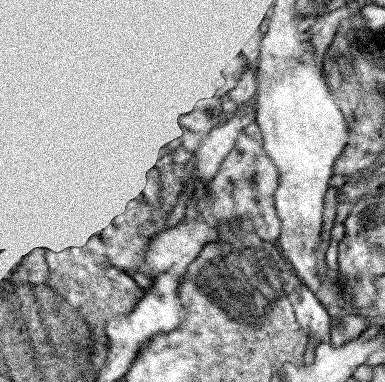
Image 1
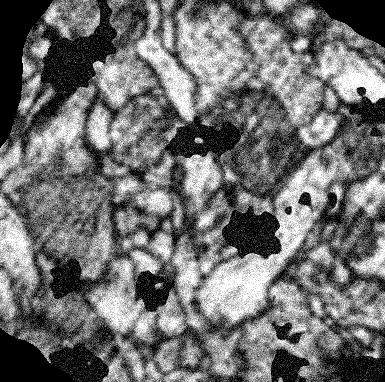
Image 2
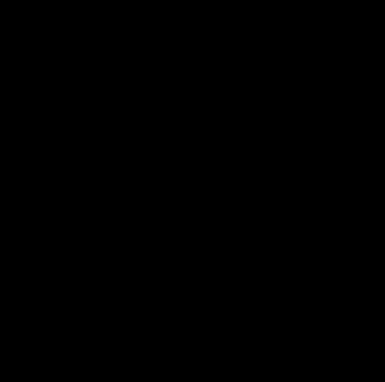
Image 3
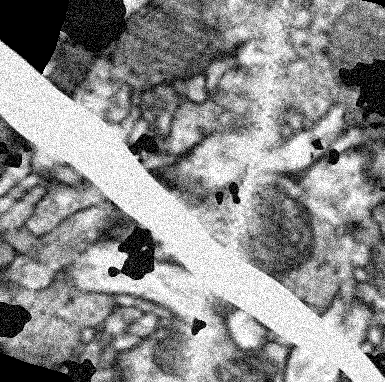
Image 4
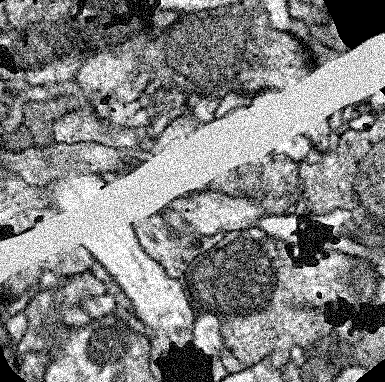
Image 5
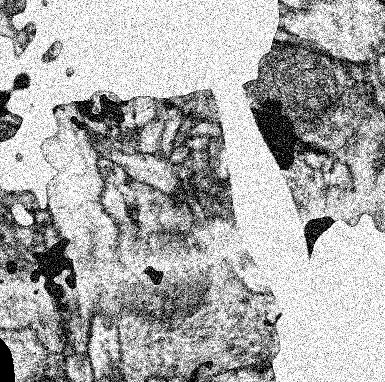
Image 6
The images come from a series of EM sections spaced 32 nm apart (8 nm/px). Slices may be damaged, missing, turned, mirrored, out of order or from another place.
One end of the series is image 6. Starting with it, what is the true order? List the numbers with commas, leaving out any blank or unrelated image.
6, 1, 2, 5, 4

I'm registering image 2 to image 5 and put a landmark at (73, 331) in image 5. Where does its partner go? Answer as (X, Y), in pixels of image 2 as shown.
(353, 277)

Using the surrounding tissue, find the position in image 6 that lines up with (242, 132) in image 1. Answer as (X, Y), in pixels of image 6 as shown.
(116, 166)

